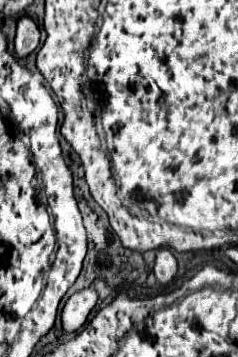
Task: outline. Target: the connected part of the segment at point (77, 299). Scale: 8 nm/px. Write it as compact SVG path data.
M91 287L81 289L81 291L77 291L75 295L71 295L71 297L67 299L65 309L63 309L63 315L61 315L61 319L63 319L63 329L65 329L67 333L73 333L73 331L81 329L83 323L87 321L89 313L91 313L93 307L97 305L97 299L99 299L99 295L97 295L97 291L91 289Z

